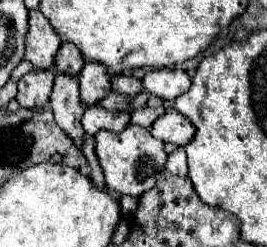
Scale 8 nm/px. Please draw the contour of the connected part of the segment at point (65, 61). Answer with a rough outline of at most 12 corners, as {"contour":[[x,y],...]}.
{"contour":[[62,43],[54,67],[76,75],[84,57],[72,43]]}

